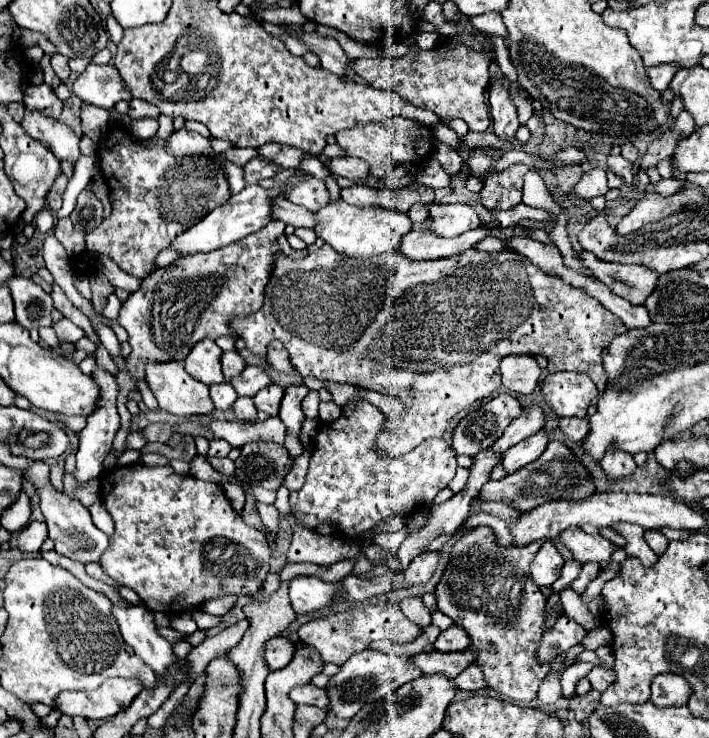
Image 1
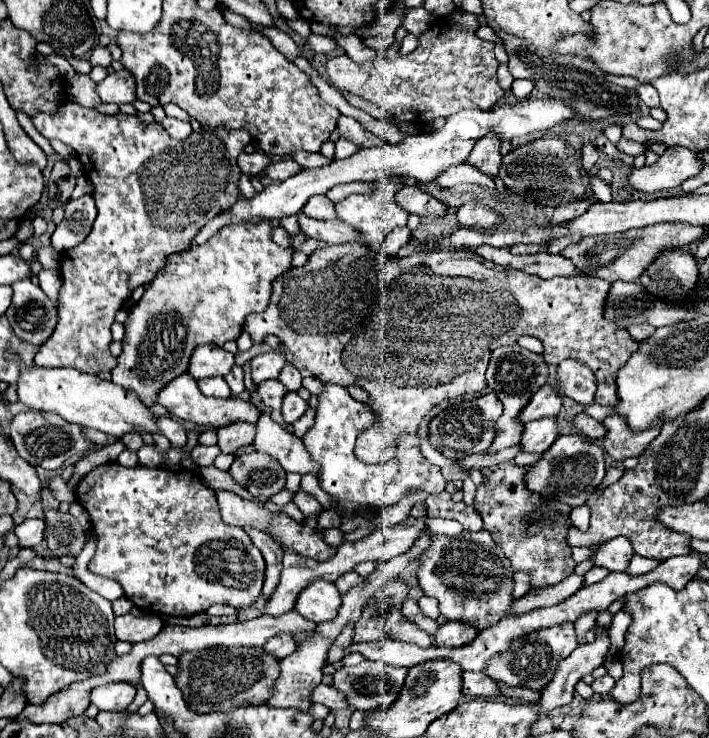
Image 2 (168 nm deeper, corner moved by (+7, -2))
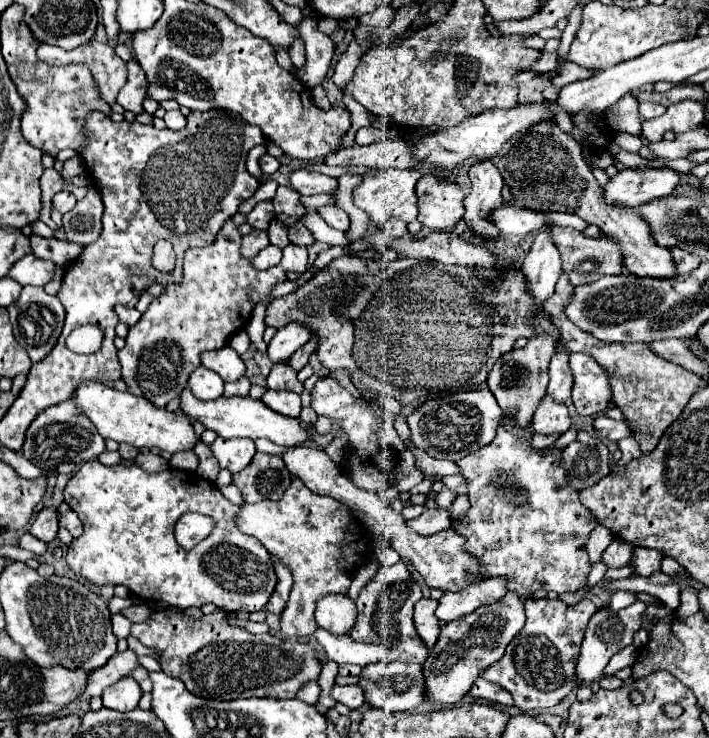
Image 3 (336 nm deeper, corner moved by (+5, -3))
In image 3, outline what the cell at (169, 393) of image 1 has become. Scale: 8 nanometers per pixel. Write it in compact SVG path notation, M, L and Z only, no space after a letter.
M186 388L180 394L180 408L184 414L188 414L190 418L202 422L206 428L218 432L218 436L222 438L268 438L270 442L290 448L292 444L304 444L308 440L314 438L316 428L314 426L302 426L300 418L286 418L274 410L270 410L268 406L264 406L260 400L252 400L252 398L216 398L216 400L198 400L192 396L192 392Z

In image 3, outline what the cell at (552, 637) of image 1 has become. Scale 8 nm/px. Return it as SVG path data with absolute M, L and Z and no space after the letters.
M540 598L540 600L524 600L526 606L526 624L518 632L518 636L508 644L506 654L500 662L484 670L484 678L502 686L514 696L514 702L520 710L544 710L560 704L576 686L576 662L580 656L580 646L584 638L584 630L592 612L596 612L595 604L590 600L568 606L559 598Z

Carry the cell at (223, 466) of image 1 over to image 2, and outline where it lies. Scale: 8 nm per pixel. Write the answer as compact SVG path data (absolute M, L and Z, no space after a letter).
M244 527L244 531L252 537L252 541L258 545L258 549L264 555L266 561L266 577L264 577L264 589L262 595L272 595L274 587L278 585L278 577L280 577L280 569L282 569L282 547L264 531L256 529L256 527Z

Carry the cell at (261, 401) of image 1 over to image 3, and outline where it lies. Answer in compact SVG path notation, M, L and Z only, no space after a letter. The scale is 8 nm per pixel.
M284 362L284 366L272 366L266 384L270 390L292 390L298 394L304 390L303 384L296 378L296 370L290 366L290 362Z

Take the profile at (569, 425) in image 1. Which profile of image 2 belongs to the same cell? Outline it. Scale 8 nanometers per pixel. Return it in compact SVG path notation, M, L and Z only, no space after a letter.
M578 413L572 423L574 423L576 431L578 431L582 437L590 439L590 441L596 441L596 439L604 437L604 425L602 425L600 421L592 419L592 417L586 415L586 413Z

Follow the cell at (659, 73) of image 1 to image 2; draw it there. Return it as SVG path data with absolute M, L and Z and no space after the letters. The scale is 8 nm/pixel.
M642 83L636 87L638 97L648 105L648 107L656 107L658 105L658 97L656 97L656 89L650 83Z

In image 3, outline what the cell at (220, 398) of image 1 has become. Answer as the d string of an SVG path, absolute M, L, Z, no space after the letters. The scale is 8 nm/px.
M198 366L198 370L194 370L188 378L188 388L196 398L214 400L214 398L222 396L224 380L218 374L214 374L212 370Z

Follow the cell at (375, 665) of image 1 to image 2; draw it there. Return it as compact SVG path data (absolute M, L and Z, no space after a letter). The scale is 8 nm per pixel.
M360 661L354 667L342 667L334 673L334 681L332 687L336 687L340 693L344 693L348 705L352 709L360 709L360 711L370 711L370 709L388 709L392 705L392 701L396 701L396 695L400 693L402 685L404 685L404 677L406 677L408 669L406 667L392 667L380 661Z

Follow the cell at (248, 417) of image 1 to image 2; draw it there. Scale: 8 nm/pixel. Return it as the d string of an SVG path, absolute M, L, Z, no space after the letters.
M236 421L232 425L220 427L218 429L218 447L222 449L222 453L234 453L238 447L250 445L254 439L254 425L246 423L246 421Z

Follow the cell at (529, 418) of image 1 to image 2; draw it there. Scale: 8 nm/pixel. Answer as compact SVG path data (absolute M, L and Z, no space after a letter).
M544 385L534 393L530 403L520 411L518 423L526 425L528 421L534 421L534 419L554 417L554 415L558 415L560 407L562 407L562 399L560 399L558 391L552 385Z

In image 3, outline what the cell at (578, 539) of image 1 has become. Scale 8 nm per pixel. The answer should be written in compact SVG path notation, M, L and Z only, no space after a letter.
M636 548L630 564L634 566L634 572L640 576L650 576L660 570L664 554L660 550L650 550L650 548Z

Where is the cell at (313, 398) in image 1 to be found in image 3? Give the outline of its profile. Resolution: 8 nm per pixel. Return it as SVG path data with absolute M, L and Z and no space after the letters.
M266 390L260 398L268 408L272 408L274 412L280 412L284 416L296 418L300 414L300 394L296 392L278 392L278 390Z

